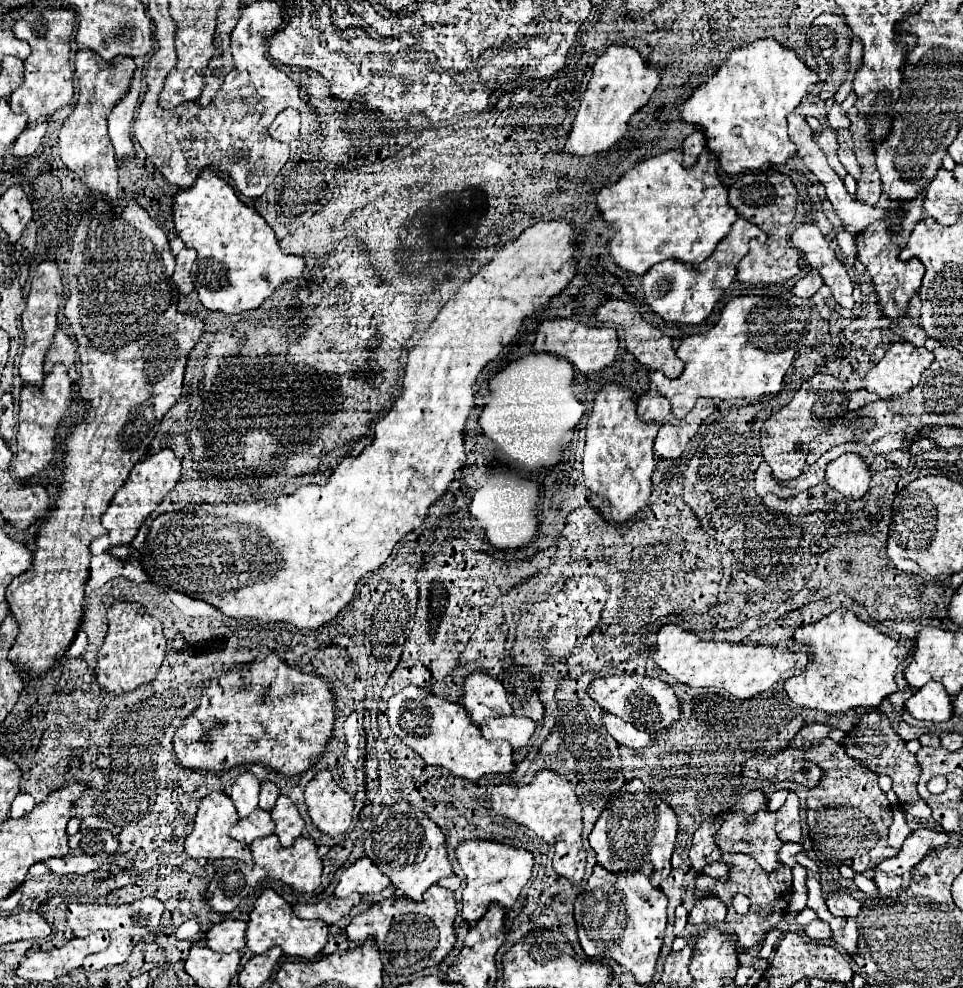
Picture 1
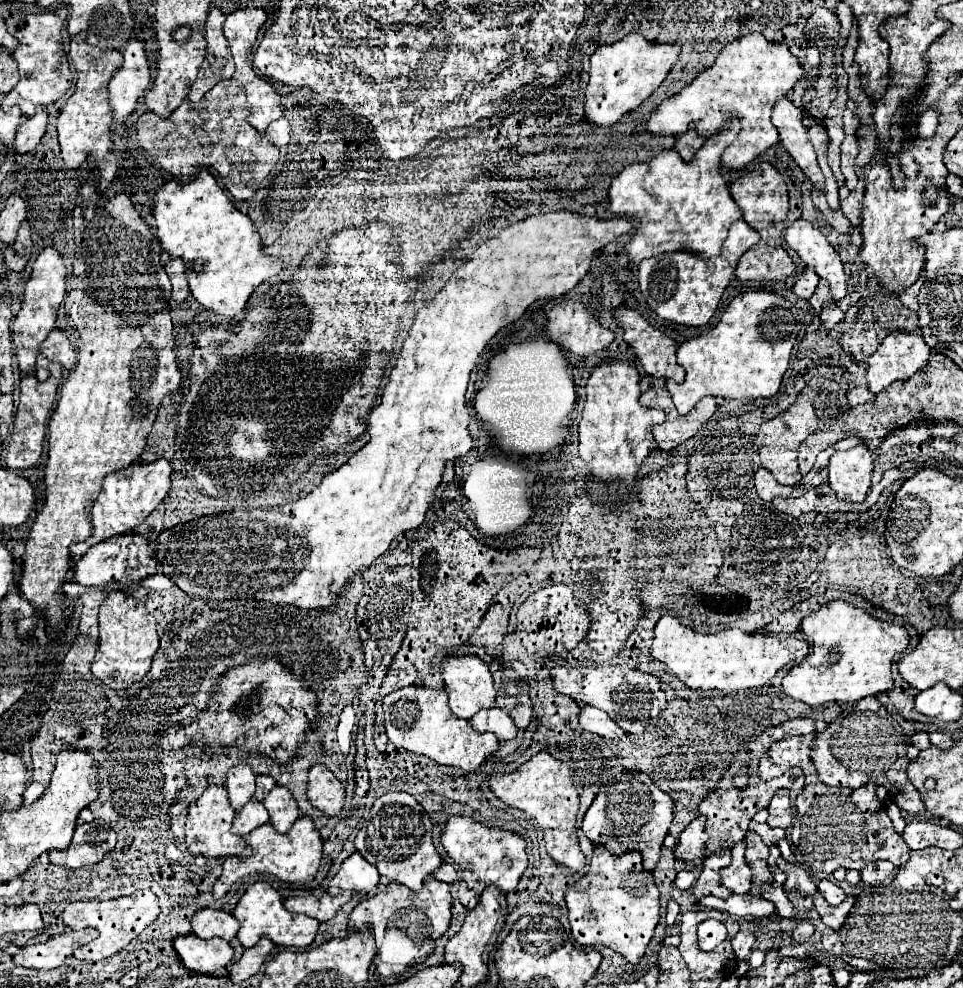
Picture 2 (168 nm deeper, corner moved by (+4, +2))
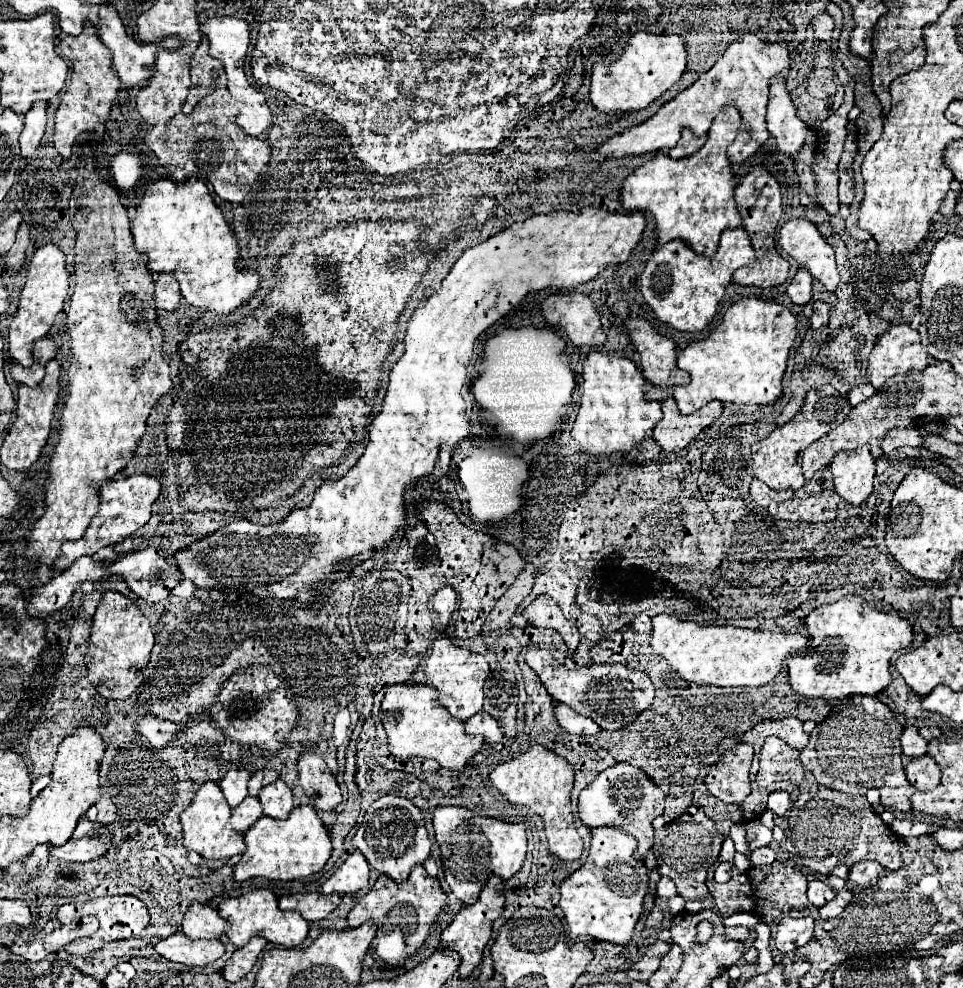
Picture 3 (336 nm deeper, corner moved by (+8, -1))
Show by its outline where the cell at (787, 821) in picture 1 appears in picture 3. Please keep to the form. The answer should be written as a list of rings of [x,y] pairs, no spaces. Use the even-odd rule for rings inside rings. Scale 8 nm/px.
[[[774,791],[768,797],[768,809],[774,815],[786,815],[792,809],[792,799],[786,791]]]

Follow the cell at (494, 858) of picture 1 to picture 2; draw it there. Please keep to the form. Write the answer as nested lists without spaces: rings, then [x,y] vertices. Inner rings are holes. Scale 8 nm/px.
[[[452,816],[442,828],[440,842],[460,872],[458,898],[468,910],[478,904],[482,890],[490,884],[496,884],[502,892],[516,890],[516,884],[528,864],[526,842],[522,836],[502,828],[480,824],[468,816]]]

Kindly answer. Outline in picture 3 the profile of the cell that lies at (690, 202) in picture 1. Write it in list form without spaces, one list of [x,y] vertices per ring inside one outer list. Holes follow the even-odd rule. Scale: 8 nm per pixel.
[[[724,107],[708,131],[708,141],[696,151],[696,155],[676,161],[664,153],[658,153],[622,181],[622,207],[626,211],[650,213],[654,217],[658,247],[668,241],[682,239],[698,255],[714,257],[720,233],[724,229],[736,229],[742,225],[734,203],[736,181],[732,175],[732,165],[726,157],[726,149],[736,139],[738,127],[738,109]]]

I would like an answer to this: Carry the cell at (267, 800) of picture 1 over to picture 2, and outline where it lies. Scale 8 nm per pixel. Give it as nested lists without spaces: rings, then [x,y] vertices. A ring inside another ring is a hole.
[[[256,776],[256,794],[254,794],[254,798],[262,802],[262,800],[266,798],[266,794],[268,794],[274,786],[276,786],[276,780],[274,780],[274,778],[270,778],[270,776]]]

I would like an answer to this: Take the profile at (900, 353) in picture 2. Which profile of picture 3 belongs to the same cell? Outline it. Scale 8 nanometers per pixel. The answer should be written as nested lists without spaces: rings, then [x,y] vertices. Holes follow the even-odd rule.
[[[896,325],[892,327],[890,331],[886,331],[880,341],[876,343],[876,347],[872,349],[870,353],[870,359],[868,359],[868,383],[874,387],[874,389],[880,389],[890,377],[894,375],[902,375],[902,373],[908,373],[908,371],[920,371],[928,365],[928,351],[924,349],[924,345],[920,343],[920,337],[914,329],[910,329],[908,325]]]

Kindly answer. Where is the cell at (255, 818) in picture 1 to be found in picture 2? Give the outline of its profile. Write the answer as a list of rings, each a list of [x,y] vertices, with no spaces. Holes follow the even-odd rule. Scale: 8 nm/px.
[[[252,798],[234,818],[234,826],[232,832],[238,836],[246,836],[250,834],[254,828],[262,826],[268,822],[268,810],[264,808],[262,802],[258,802],[256,798]]]

